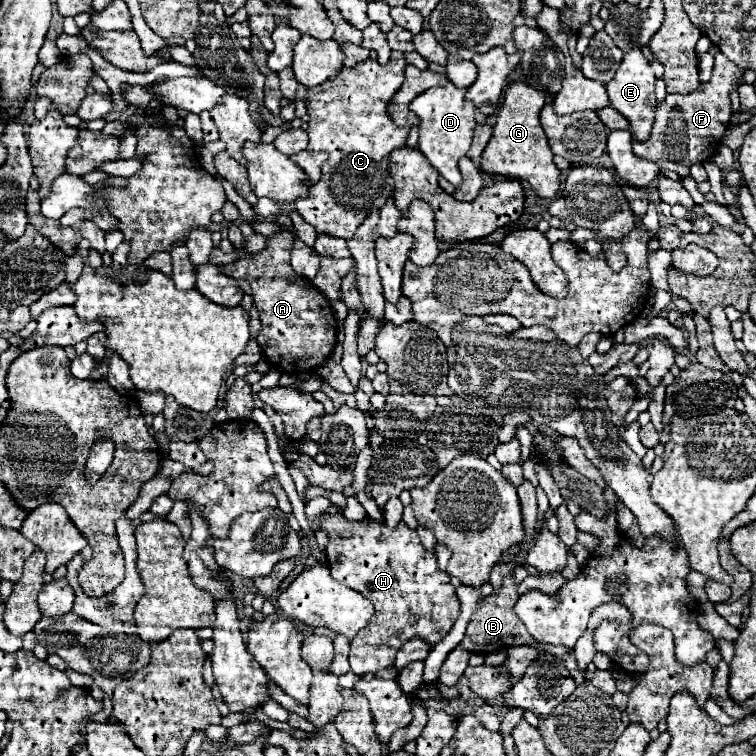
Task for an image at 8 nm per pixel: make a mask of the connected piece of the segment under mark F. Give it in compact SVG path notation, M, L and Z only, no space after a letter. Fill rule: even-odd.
M722 52L714 56L714 70L712 78L704 82L692 94L667 94L656 108L654 128L650 138L644 142L632 140L634 154L646 160L652 160L660 166L660 170L678 172L682 178L690 172L690 166L696 162L706 162L714 156L716 146L722 142L722 136L728 128L732 118L732 102L730 102L730 88L736 78L740 78L740 70L732 64Z

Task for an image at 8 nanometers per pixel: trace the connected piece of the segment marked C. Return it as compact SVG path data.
M392 50L388 64L378 64L376 54L356 64L354 68L342 66L334 80L324 82L308 90L308 150L326 152L328 160L322 166L322 178L310 186L308 196L304 200L296 200L296 212L316 228L318 234L330 234L336 238L352 238L356 228L368 218L372 210L380 210L392 196L394 196L394 178L390 176L390 152L404 146L410 126L394 124L392 116L388 114L388 104L400 90L404 82L404 68L406 58L402 52Z

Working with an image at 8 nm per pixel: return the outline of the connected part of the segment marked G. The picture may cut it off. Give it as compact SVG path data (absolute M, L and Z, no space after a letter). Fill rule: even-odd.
M512 82L496 114L494 134L482 152L480 168L490 174L502 174L516 180L526 180L542 198L554 198L560 190L560 170L552 162L554 154L540 126L538 114L546 104L546 92L540 92L524 82Z

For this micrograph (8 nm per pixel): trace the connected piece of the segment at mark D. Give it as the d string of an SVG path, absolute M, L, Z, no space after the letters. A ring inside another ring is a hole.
M452 82L440 88L430 88L420 96L416 96L416 100L412 100L410 110L420 118L420 140L418 140L420 152L452 186L460 186L462 176L458 170L458 160L466 156L476 126L474 104L466 100L466 90L456 88Z

